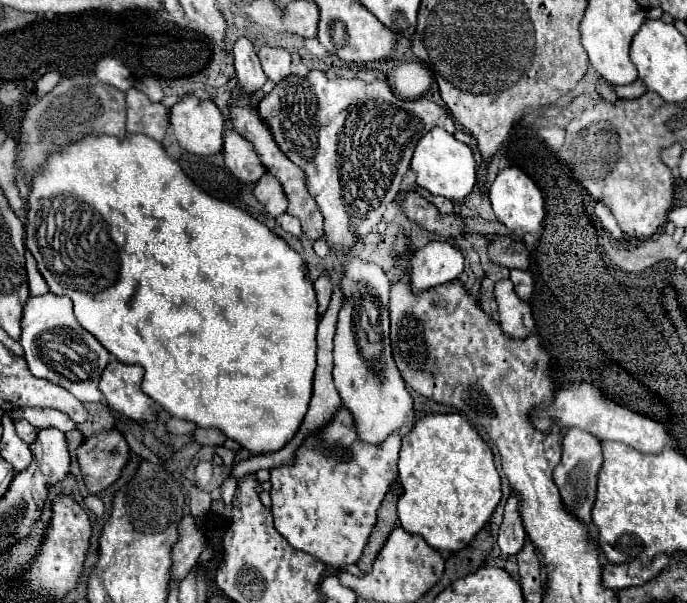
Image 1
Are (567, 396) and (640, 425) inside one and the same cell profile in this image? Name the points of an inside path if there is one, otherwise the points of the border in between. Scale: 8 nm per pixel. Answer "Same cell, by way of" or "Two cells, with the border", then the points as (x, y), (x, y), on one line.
Same cell, by way of (602, 409)

